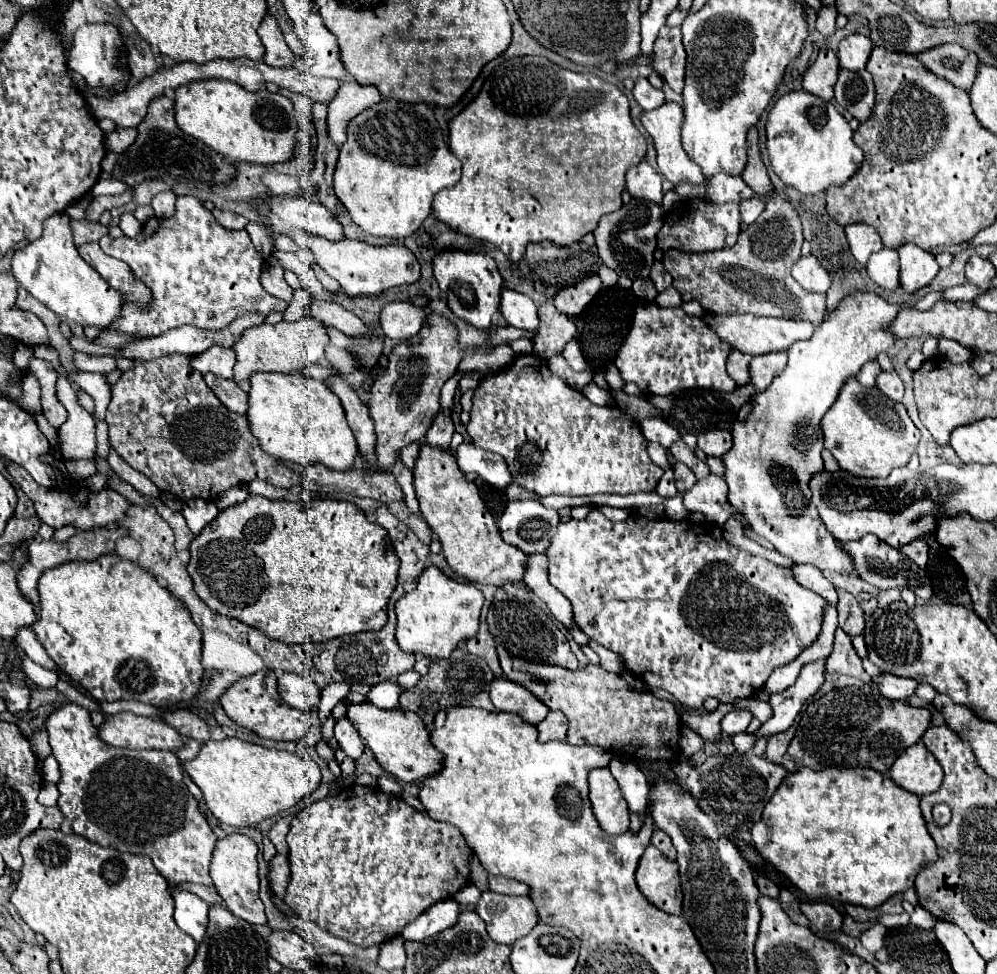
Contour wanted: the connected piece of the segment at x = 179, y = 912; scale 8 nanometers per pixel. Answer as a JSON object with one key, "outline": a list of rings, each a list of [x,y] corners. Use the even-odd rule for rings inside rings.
{"outline":[[[174,891],[172,897],[176,903],[176,911],[174,911],[176,925],[184,933],[188,933],[196,943],[202,943],[202,937],[206,937],[208,903],[188,891]]]}

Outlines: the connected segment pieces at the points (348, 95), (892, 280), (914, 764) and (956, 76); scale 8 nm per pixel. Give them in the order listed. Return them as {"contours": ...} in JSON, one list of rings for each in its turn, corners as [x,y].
{"contours":[[[[354,81],[342,83],[336,97],[328,105],[328,137],[342,147],[342,143],[346,143],[346,127],[350,119],[380,101],[382,97],[374,87],[362,87]]],[[[880,249],[870,255],[866,271],[878,287],[894,291],[898,287],[898,253],[894,249]]],[[[916,743],[894,761],[890,777],[896,785],[904,787],[906,791],[926,795],[938,791],[944,773],[934,755],[922,743]]],[[[938,45],[934,49],[918,53],[916,57],[932,73],[954,83],[956,87],[960,87],[964,91],[970,91],[970,87],[976,79],[978,57],[968,53],[960,45]]]]}

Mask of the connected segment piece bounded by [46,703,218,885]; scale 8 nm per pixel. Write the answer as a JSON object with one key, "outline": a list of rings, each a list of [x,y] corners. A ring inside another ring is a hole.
{"outline":[[[76,703],[56,709],[48,717],[46,729],[50,735],[52,755],[60,763],[62,773],[58,783],[58,807],[64,817],[72,821],[72,831],[76,835],[82,835],[102,847],[150,857],[158,873],[164,875],[168,883],[192,881],[200,885],[212,885],[208,869],[214,853],[214,841],[218,841],[218,837],[212,833],[198,809],[194,795],[188,791],[180,771],[180,761],[172,751],[134,751],[102,743],[96,735],[96,727],[90,721],[90,713]]]}

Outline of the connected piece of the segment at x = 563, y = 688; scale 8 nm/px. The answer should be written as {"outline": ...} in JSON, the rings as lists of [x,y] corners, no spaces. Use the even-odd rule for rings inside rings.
{"outline":[[[498,645],[502,671],[514,683],[532,691],[552,711],[562,711],[568,719],[568,737],[572,745],[600,745],[608,751],[634,751],[642,759],[674,759],[680,755],[680,717],[668,699],[658,699],[650,693],[638,693],[626,681],[608,673],[602,667],[586,665],[578,671],[568,671],[558,665],[530,665],[524,659],[510,655]]]}

